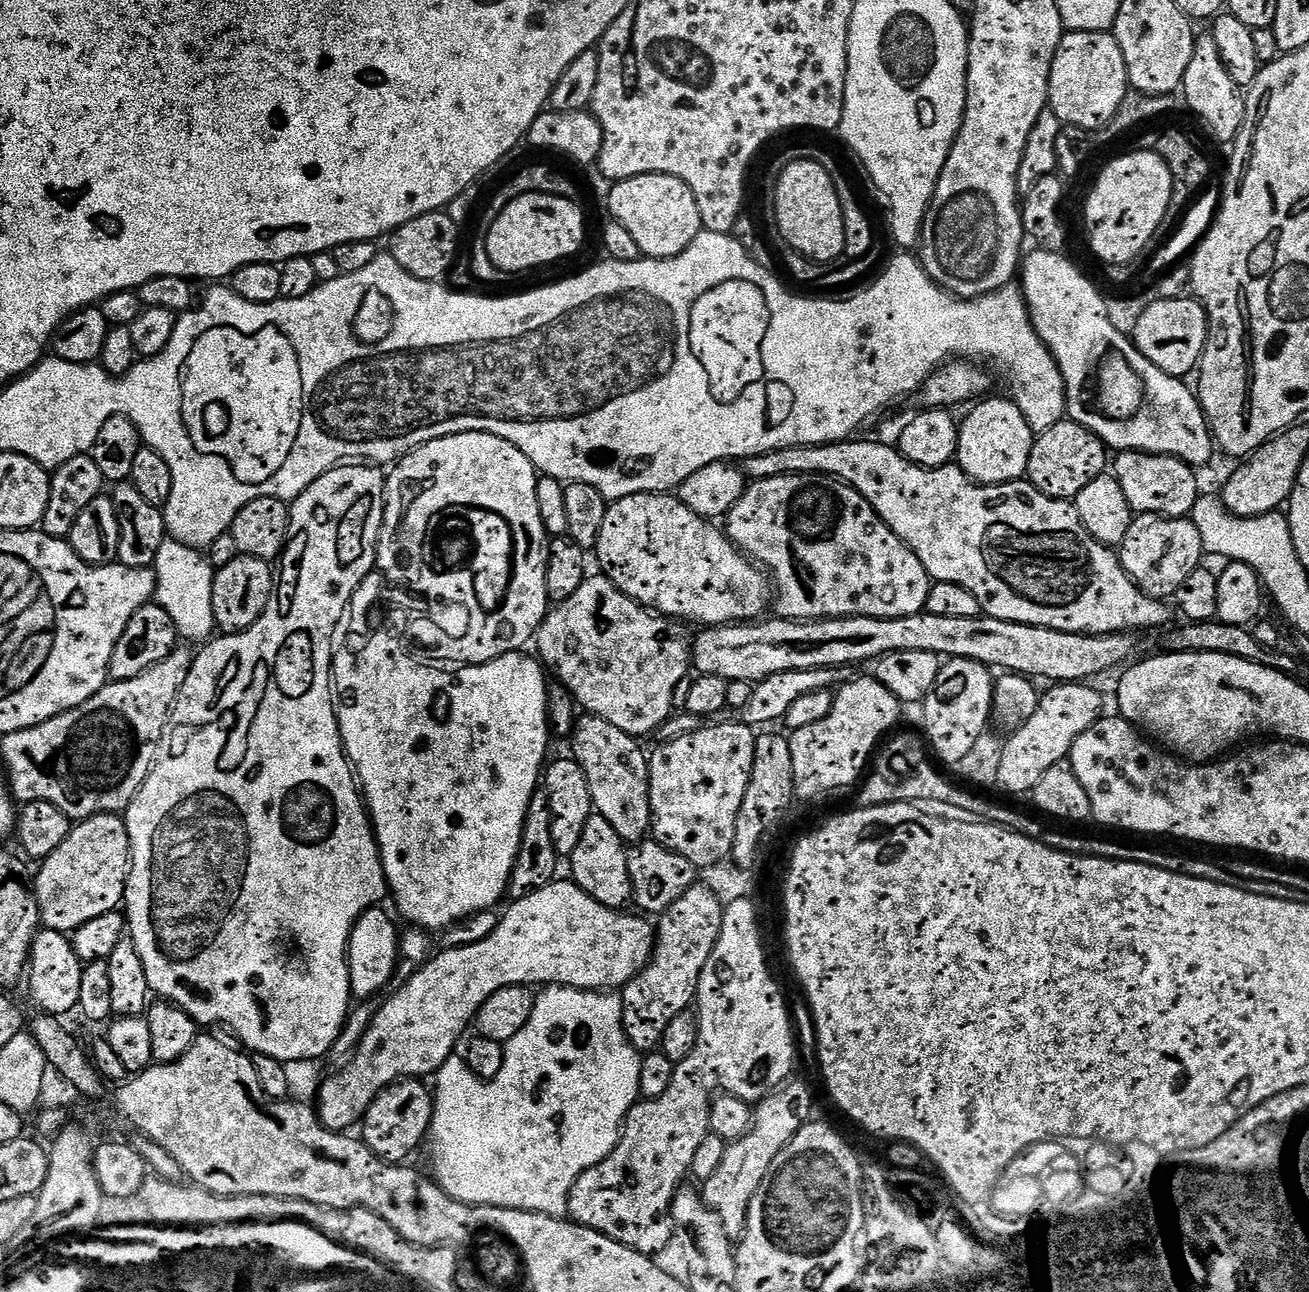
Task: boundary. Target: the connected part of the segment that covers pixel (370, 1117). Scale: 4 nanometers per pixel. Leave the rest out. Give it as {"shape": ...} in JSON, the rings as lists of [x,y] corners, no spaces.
{"shape":[[[413,1078],[410,1080],[397,1080],[395,1084],[388,1085],[384,1091],[376,1095],[372,1105],[369,1106],[368,1112],[364,1115],[362,1121],[362,1139],[364,1145],[374,1153],[380,1160],[389,1162],[404,1162],[407,1161],[407,1156],[419,1146],[420,1143],[425,1143],[426,1137],[429,1135],[432,1127],[432,1109],[434,1107],[434,1096],[430,1091],[429,1085],[421,1082],[419,1079]]]}

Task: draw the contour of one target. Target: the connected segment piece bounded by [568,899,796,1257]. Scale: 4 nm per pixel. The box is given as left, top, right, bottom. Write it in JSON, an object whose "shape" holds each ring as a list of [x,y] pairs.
{"shape":[[[744,899],[736,902],[730,902],[724,909],[724,917],[722,918],[722,930],[718,934],[718,942],[714,946],[714,950],[710,954],[710,958],[706,958],[706,966],[702,966],[702,974],[698,978],[698,990],[694,1001],[694,1015],[698,1022],[698,1042],[696,1048],[690,1054],[690,1058],[686,1058],[681,1064],[677,1064],[674,1070],[674,1079],[670,1081],[670,1087],[666,1090],[666,1094],[662,1094],[653,1100],[641,1099],[628,1112],[628,1117],[624,1119],[624,1127],[620,1134],[620,1141],[616,1143],[615,1150],[604,1159],[601,1164],[596,1164],[590,1170],[586,1170],[574,1182],[574,1186],[568,1195],[568,1216],[575,1223],[580,1224],[584,1228],[593,1228],[595,1232],[600,1232],[603,1236],[609,1236],[611,1240],[616,1240],[620,1244],[624,1244],[627,1248],[632,1248],[636,1252],[641,1252],[644,1256],[655,1257],[656,1252],[660,1252],[668,1244],[668,1239],[674,1231],[674,1223],[671,1218],[672,1200],[675,1198],[684,1183],[684,1179],[689,1179],[692,1163],[694,1162],[694,1154],[698,1154],[698,1146],[702,1146],[702,1142],[710,1135],[711,1122],[710,1114],[712,1113],[713,1097],[711,1094],[723,1094],[725,1096],[733,1096],[739,1100],[746,1101],[749,1106],[756,1106],[763,1102],[767,1096],[774,1092],[780,1091],[789,1083],[788,1075],[792,1072],[792,1067],[796,1064],[796,1040],[792,1037],[792,1020],[788,1017],[788,1004],[784,1001],[784,996],[780,993],[780,988],[776,985],[776,980],[772,977],[772,972],[768,969],[768,960],[764,957],[764,940],[760,937],[760,920],[756,917],[756,908],[751,899]]]}

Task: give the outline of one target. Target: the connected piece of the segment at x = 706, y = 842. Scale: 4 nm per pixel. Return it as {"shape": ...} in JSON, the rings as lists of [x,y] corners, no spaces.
{"shape":[[[712,722],[709,723],[712,724],[709,728],[700,726],[697,727],[695,732],[686,732],[683,736],[675,736],[672,740],[663,741],[659,745],[661,748],[656,753],[651,753],[648,762],[648,785],[650,786],[650,806],[652,807],[651,839],[655,840],[657,844],[674,850],[674,854],[682,854],[682,858],[686,858],[686,862],[690,862],[698,870],[712,867],[715,863],[722,863],[731,857],[732,847],[734,846],[736,815],[742,806],[742,798],[746,798],[746,786],[750,782],[750,770],[754,766],[754,742],[756,741],[757,733],[743,722],[735,722],[736,724],[716,723],[720,722]]]}

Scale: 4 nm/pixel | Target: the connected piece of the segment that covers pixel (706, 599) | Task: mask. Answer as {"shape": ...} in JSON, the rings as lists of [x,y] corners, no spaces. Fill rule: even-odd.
{"shape":[[[639,492],[638,494],[634,494],[633,496],[627,496],[626,498],[622,498],[621,500],[613,500],[611,503],[609,503],[608,506],[608,513],[606,514],[606,522],[602,522],[602,534],[598,538],[598,542],[596,543],[595,549],[594,549],[594,555],[597,556],[598,559],[600,559],[600,568],[599,571],[603,573],[603,575],[608,577],[608,581],[610,581],[614,587],[619,592],[625,592],[626,595],[628,595],[631,600],[635,600],[637,604],[644,605],[645,608],[661,615],[661,616],[670,616],[673,617],[681,622],[689,622],[688,620],[693,620],[694,623],[700,624],[696,626],[719,626],[722,624],[738,624],[741,622],[756,622],[761,619],[765,615],[764,612],[767,610],[769,611],[770,608],[770,580],[767,575],[749,557],[745,556],[743,552],[740,551],[739,548],[736,547],[735,544],[732,543],[731,540],[728,539],[727,535],[723,531],[720,532],[718,529],[716,529],[717,525],[713,523],[711,520],[705,520],[703,516],[699,516],[698,514],[694,514],[694,510],[690,510],[687,508],[685,504],[680,501],[679,498],[677,498],[675,495],[672,494],[661,494],[659,492]]]}

